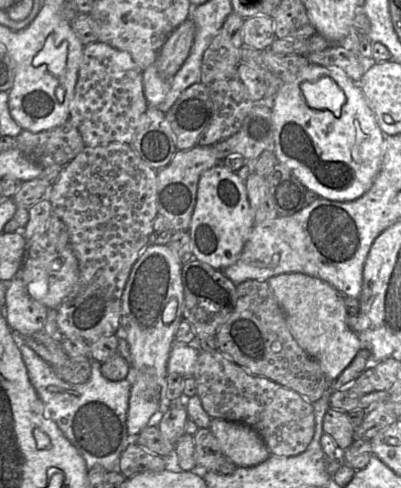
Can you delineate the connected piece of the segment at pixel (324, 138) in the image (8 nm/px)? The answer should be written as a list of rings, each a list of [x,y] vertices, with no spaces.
[[[309,64],[301,71],[295,80],[289,83],[282,83],[274,99],[272,116],[274,126],[274,143],[271,150],[273,150],[277,161],[289,168],[308,190],[314,191],[323,199],[338,202],[349,202],[360,198],[371,188],[382,166],[385,135],[379,127],[376,117],[369,106],[361,87],[342,71]]]

